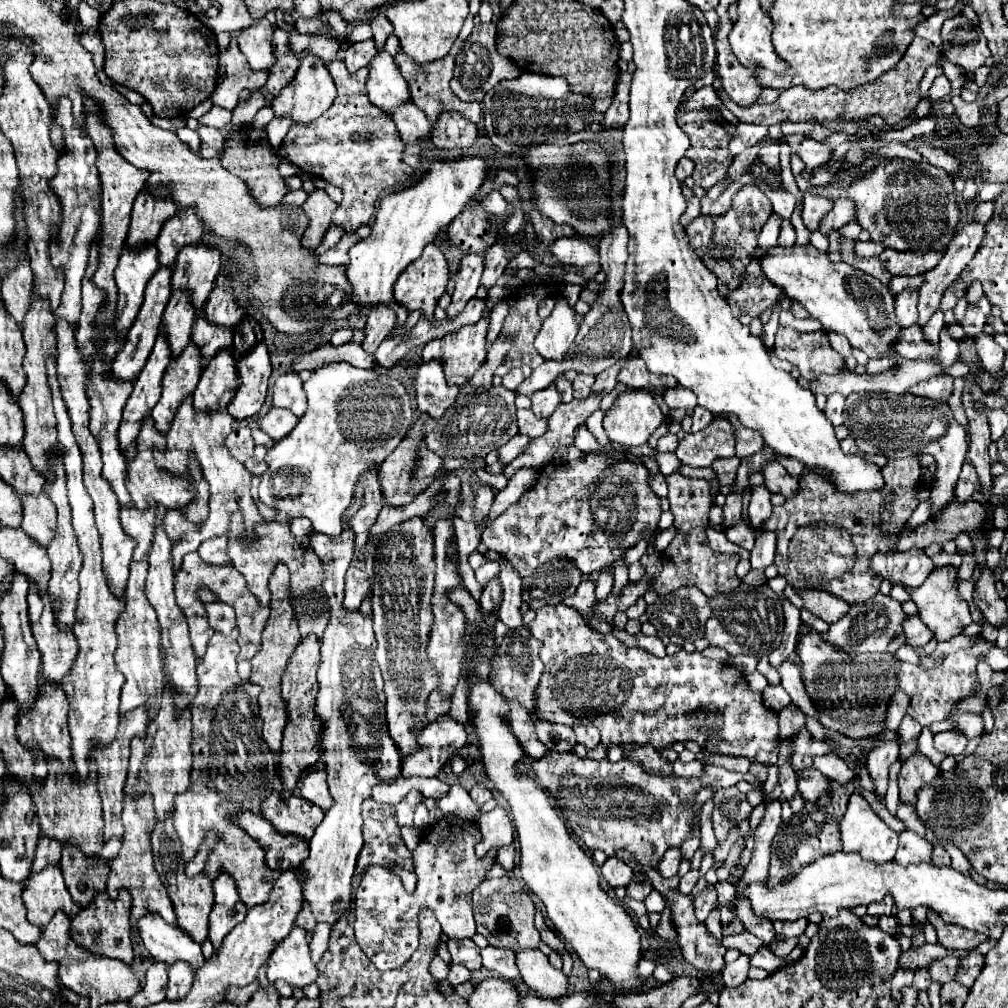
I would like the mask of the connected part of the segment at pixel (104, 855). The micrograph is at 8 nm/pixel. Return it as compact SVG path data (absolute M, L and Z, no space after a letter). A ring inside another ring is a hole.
M112 838L108 842L105 842L100 854L100 857L106 862L111 862L120 851L122 843L118 838Z

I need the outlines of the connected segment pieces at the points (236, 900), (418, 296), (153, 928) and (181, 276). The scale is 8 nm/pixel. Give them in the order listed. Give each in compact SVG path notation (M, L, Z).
M218 872L218 876L214 878L214 894L216 900L210 912L210 942L214 944L214 948L220 948L224 936L230 932L230 928L244 920L248 908L246 904L242 904L238 888L234 880L226 876L226 872Z
M428 244L422 252L422 256L418 260L414 260L414 264L410 264L402 276L398 276L396 284L394 284L394 298L406 306L408 310L422 310L426 318L434 318L434 308L438 306L440 296L446 292L446 284L448 284L448 260L444 258L442 250L438 244Z
M146 914L136 924L138 936L154 960L166 964L186 960L192 968L200 968L204 964L200 944L190 940L190 936L186 936L180 928L166 924L158 914Z
M200 242L198 248L182 248L174 266L172 288L186 290L196 308L202 308L214 288L214 278L222 268L222 252L212 244Z

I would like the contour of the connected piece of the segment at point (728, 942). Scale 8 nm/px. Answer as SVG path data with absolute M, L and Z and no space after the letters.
M750 932L726 936L726 938L722 938L722 944L724 944L726 948L736 948L736 950L740 950L740 954L746 954L746 956L752 956L756 950L760 950L760 948L764 948L764 946L770 946L770 944L762 942L760 938L756 938L756 936L750 934Z

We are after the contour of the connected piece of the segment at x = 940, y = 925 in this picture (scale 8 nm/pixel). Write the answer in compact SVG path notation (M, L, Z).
M928 912L928 922L936 928L938 942L944 948L954 948L954 950L974 950L980 942L986 940L986 936L978 932L970 932L966 928L958 928L956 924L946 924L938 912Z

